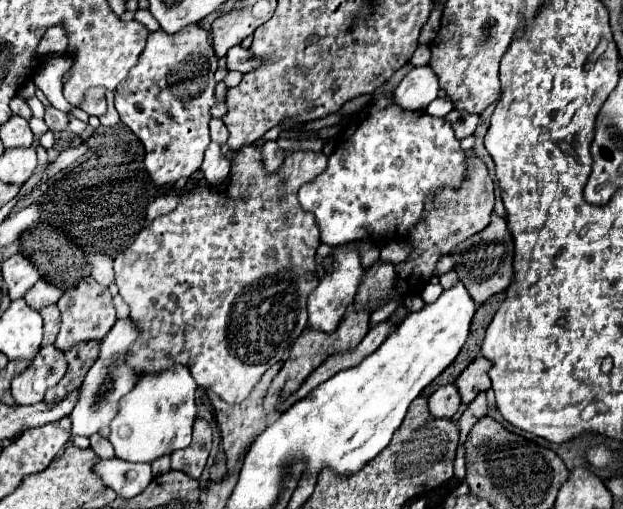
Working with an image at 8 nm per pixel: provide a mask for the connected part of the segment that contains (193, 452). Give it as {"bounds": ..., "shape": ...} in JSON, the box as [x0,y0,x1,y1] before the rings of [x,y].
{"bounds":[171,419,211,479],"shape":[[[197,419],[193,425],[193,441],[189,447],[173,451],[171,469],[185,471],[189,477],[199,479],[211,451],[211,427],[205,419]]]}

